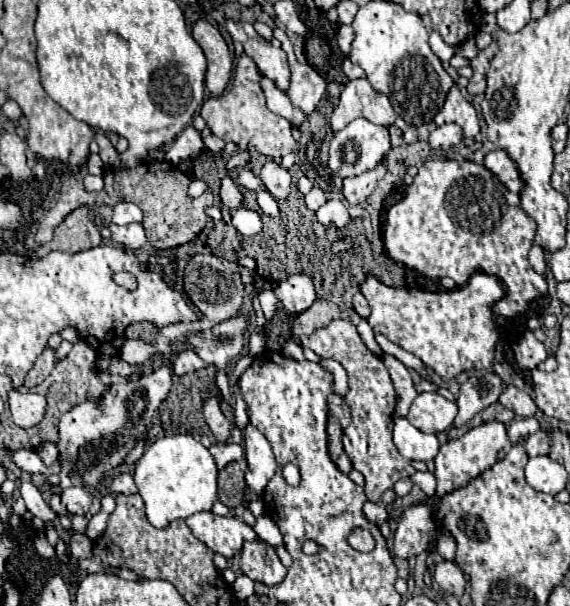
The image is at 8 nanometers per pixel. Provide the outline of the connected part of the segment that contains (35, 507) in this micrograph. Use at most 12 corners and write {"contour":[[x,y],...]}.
{"contour":[[21,481],[19,491],[27,509],[43,521],[55,513],[31,481]]}

